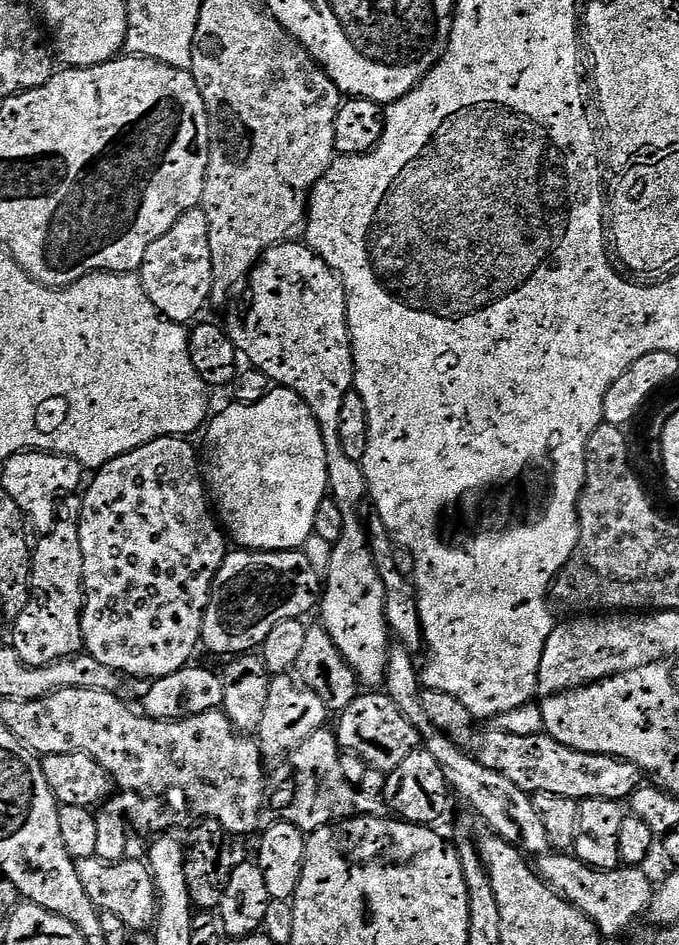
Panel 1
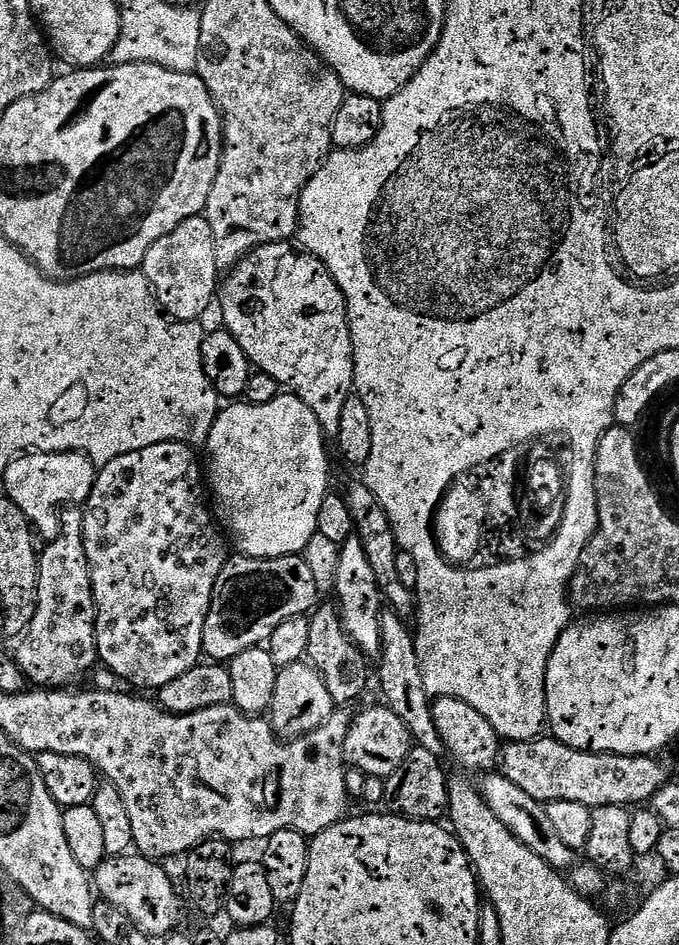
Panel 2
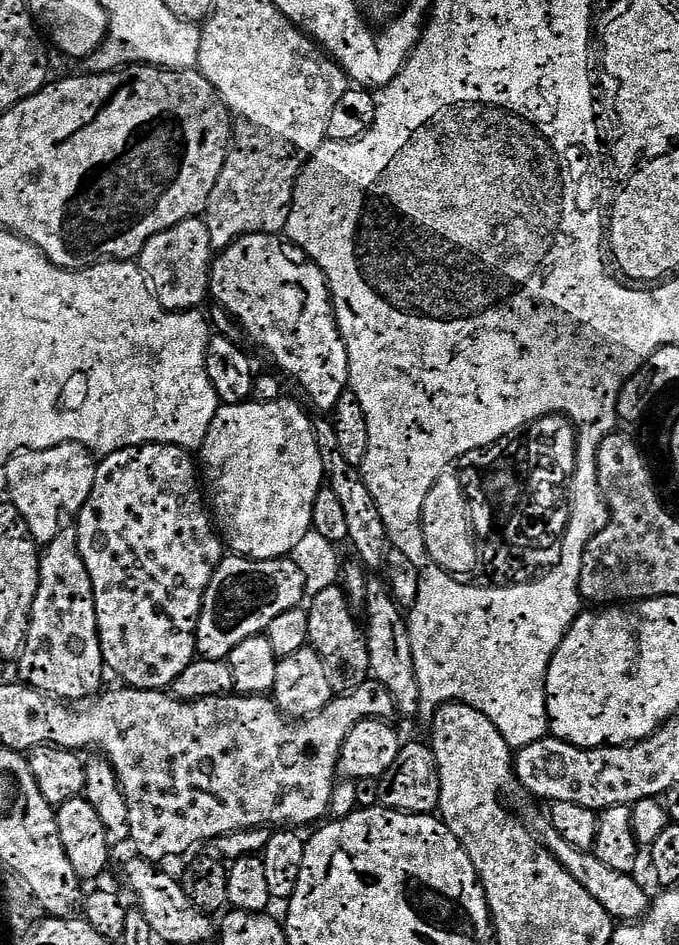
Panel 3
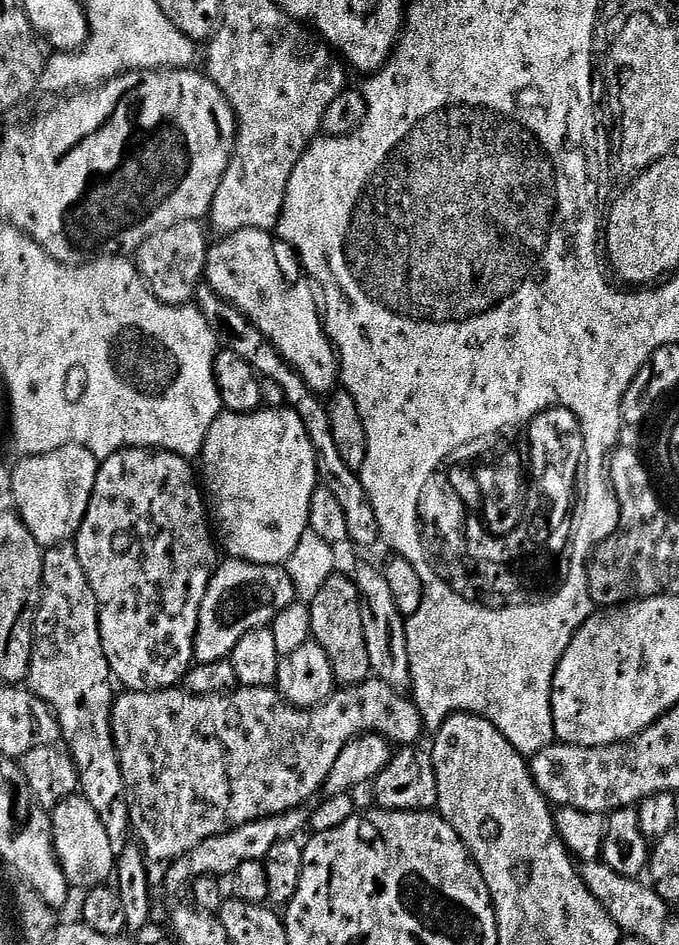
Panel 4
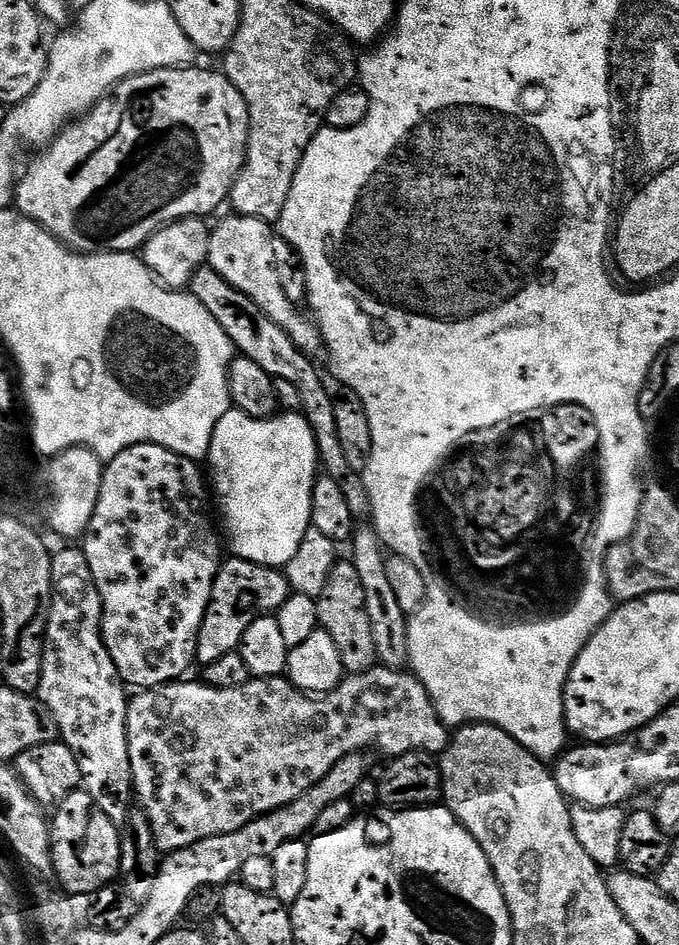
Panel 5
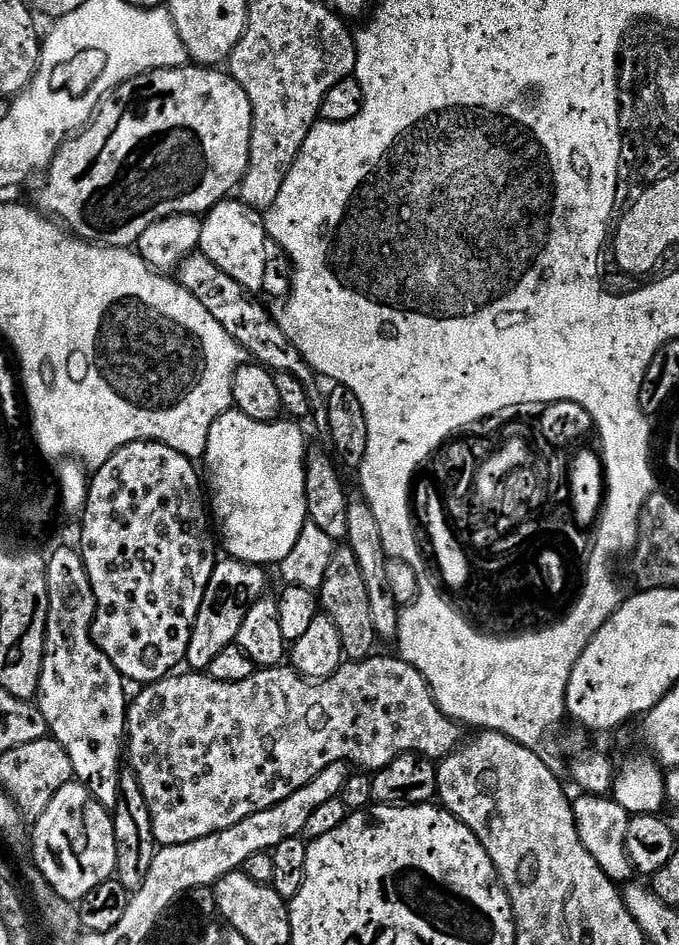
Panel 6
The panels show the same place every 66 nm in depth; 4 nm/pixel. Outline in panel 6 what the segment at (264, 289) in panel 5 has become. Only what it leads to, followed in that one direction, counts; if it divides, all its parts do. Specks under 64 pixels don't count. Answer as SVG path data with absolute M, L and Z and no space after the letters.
M239 198L220 201L203 217L199 251L204 252L206 258L210 258L210 262L214 262L222 270L226 270L226 274L230 274L230 278L234 278L243 288L253 294L259 293L259 288L264 284L264 275L268 272L268 244L270 245L270 240L266 235L264 216Z

